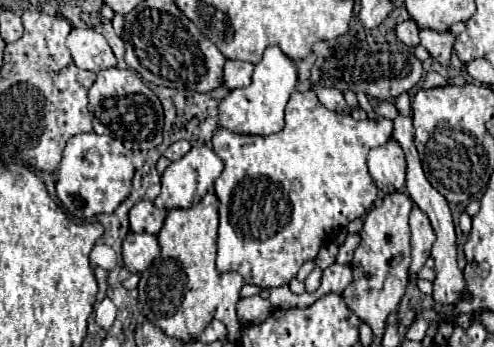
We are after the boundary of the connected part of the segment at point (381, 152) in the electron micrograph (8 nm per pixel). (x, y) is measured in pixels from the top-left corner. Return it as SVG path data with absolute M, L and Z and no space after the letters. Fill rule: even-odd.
M395 139L369 151L369 173L383 193L395 193L405 185L405 155Z

